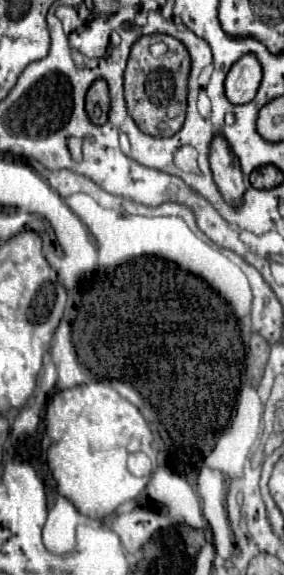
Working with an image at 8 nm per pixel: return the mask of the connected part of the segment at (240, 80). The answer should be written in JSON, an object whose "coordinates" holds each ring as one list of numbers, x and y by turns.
{"coordinates":[[253,53,243,55,237,63,233,63,231,71,227,73,225,79,227,99,237,105,249,103,255,97,261,79,263,79,263,71,259,59]]}

